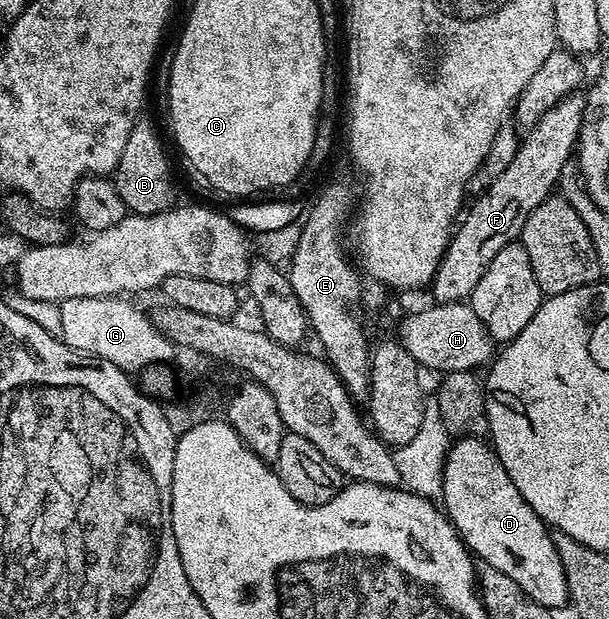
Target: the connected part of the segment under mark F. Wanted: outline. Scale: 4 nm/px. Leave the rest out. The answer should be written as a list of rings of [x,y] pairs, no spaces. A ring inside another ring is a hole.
[[[576,90],[561,98],[561,102],[553,105],[520,141],[517,154],[513,162],[509,162],[505,174],[499,175],[487,192],[474,197],[475,205],[466,209],[461,223],[452,231],[447,252],[430,282],[430,299],[434,303],[462,304],[470,301],[473,290],[477,290],[477,282],[481,282],[485,270],[489,270],[489,262],[493,262],[505,246],[522,237],[529,214],[533,214],[533,210],[537,210],[537,206],[556,191],[563,170],[576,151],[586,108],[587,97],[582,91]]]

